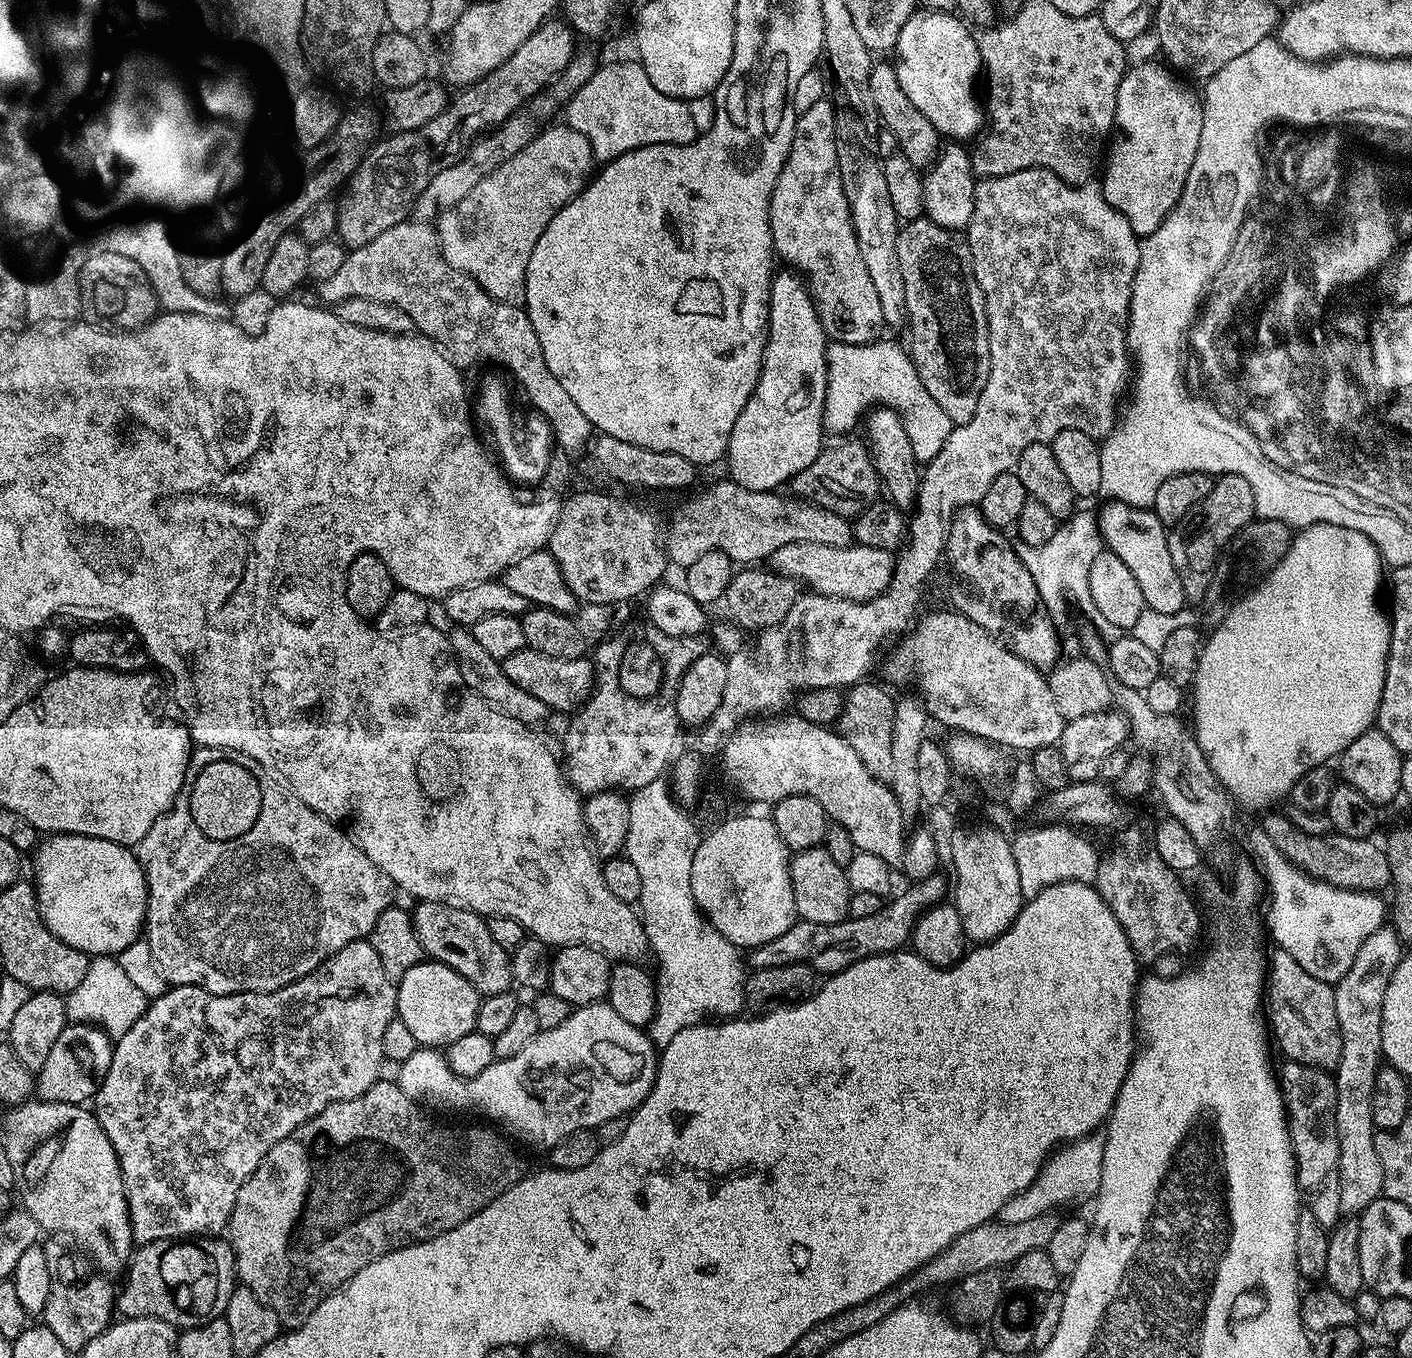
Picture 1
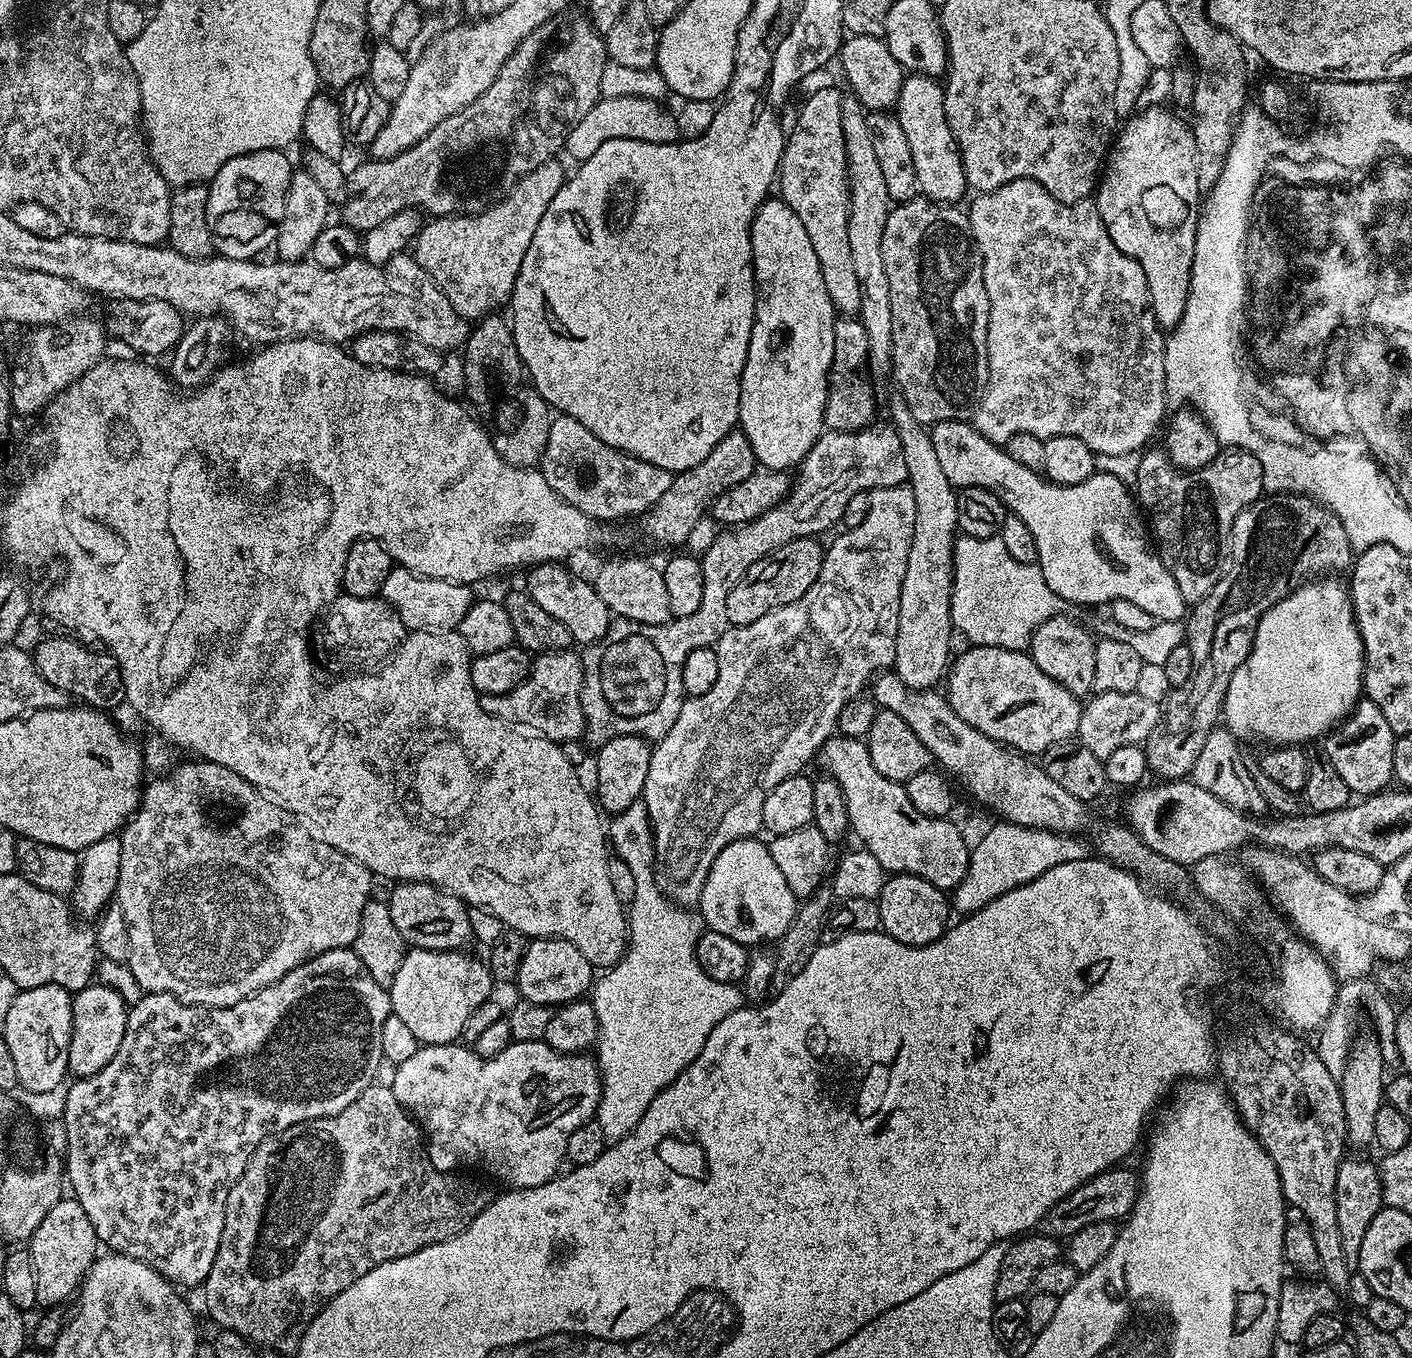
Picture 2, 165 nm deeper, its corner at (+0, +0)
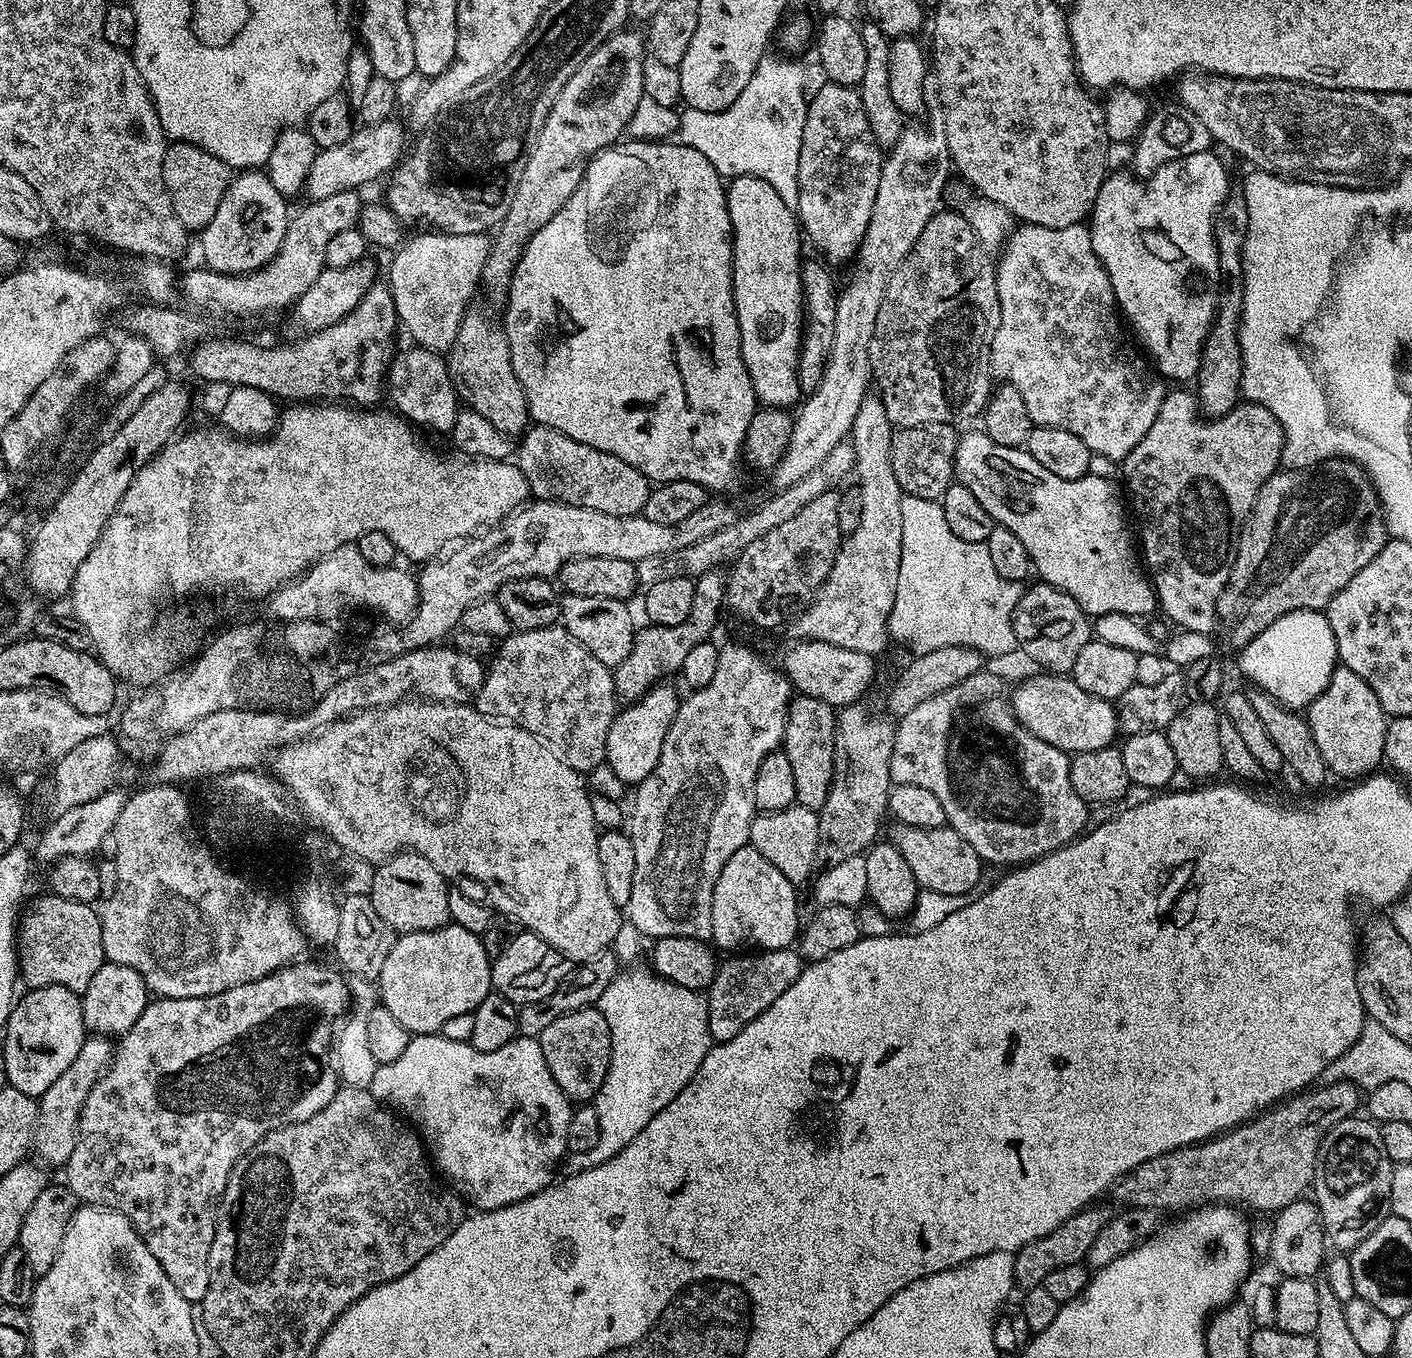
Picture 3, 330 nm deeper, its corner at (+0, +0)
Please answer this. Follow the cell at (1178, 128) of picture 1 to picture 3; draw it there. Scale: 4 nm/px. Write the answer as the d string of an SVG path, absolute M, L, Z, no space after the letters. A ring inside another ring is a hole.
M1212 150L1199 152L1198 154L1183 156L1169 164L1163 164L1153 176L1147 177L1146 183L1143 179L1133 175L1131 171L1113 171L1104 177L1102 190L1098 190L1098 198L1092 207L1090 231L1092 233L1094 254L1098 254L1102 266L1110 278L1112 289L1116 295L1116 306L1120 309L1123 319L1130 325L1131 331L1137 337L1140 335L1144 339L1144 344L1142 343L1143 351L1150 357L1155 371L1168 382L1171 382L1171 380L1195 381L1196 374L1200 371L1200 359L1202 358L1204 339L1207 338L1208 331L1212 329L1212 323L1216 321L1216 305L1220 303L1222 273L1220 271L1220 263L1218 262L1216 235L1214 234L1212 225L1216 223L1216 214L1224 205L1226 197L1228 197L1230 185L1228 185L1228 172L1224 169L1223 162L1214 153L1215 151Z

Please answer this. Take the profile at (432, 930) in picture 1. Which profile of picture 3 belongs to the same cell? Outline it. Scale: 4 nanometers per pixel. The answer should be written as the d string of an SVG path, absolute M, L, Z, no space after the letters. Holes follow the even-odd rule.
M405 850L375 865L370 895L374 910L378 910L378 918L382 918L382 922L386 922L393 932L425 932L449 923L449 887L449 881L434 866L434 862L422 854Z

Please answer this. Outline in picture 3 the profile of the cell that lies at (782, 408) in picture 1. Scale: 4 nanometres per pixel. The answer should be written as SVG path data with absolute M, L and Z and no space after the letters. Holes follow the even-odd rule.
M734 176L727 181L728 213L732 223L732 293L740 327L740 349L757 401L769 408L791 409L802 400L800 391L800 350L806 327L804 283L800 277L802 229L797 213L762 178Z

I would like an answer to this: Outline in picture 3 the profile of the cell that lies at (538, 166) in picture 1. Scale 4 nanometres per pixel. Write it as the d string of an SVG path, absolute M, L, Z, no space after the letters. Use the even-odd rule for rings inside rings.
M424 230L421 236L405 239L395 249L392 265L388 268L386 283L392 292L396 315L399 323L412 335L413 345L431 352L447 354L452 351L454 338L458 338L458 330L462 326L464 313L469 311L472 295L478 292L480 275L488 257L490 240L484 234L454 234L439 230Z

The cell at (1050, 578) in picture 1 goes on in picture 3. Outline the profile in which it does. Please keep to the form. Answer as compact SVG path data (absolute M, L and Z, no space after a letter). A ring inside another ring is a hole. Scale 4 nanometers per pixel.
M905 495L902 502L902 562L898 570L898 590L888 619L888 634L895 643L897 640L898 643L905 644L910 650L909 653L917 656L930 654L930 650L942 650L942 646L966 646L978 650L986 658L1008 656L1012 651L1017 651L1018 648L1014 626L1012 625L1012 615L1016 613L1021 595L1022 588L1017 581L1002 578L1002 574L998 574L998 570L994 570L994 561L990 559L987 543L962 542L962 538L958 538L958 534L954 534L954 530L950 530L950 522L946 522L943 503Z

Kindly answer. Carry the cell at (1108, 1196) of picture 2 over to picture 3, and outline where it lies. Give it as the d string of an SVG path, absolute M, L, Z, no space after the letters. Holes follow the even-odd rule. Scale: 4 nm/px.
M1339 1080L1336 1084L1323 1083L1321 1086L1309 1087L1202 1144L1188 1144L1185 1148L1167 1152L1158 1158L1150 1158L1150 1162L1142 1162L1133 1172L1128 1172L1116 1181L1114 1193L1121 1200L1121 1205L1130 1208L1169 1208L1174 1212L1178 1208L1190 1210L1207 1202L1225 1202L1230 1206L1253 1208L1256 1212L1268 1212L1267 1214L1281 1212L1286 1206L1290 1206L1290 1202L1301 1199L1309 1191L1321 1138L1340 1120L1357 1115L1356 1107L1359 1104L1361 1107L1361 1089L1345 1080Z

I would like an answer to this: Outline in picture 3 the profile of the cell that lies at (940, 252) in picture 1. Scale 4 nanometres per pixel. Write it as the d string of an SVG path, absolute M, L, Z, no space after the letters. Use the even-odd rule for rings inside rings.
M940 210L926 222L918 242L906 254L902 266L894 270L894 278L890 278L890 286L886 286L886 294L882 298L882 306L878 306L878 322L874 322L874 334L870 338L870 366L874 384L878 389L880 401L886 406L889 425L897 429L926 428L930 424L951 424L960 426L963 420L972 420L981 415L988 404L988 398L994 391L992 375L992 343L994 334L1000 325L1000 303L998 302L998 286L996 285L996 265L989 249L978 240L966 219L955 210Z

